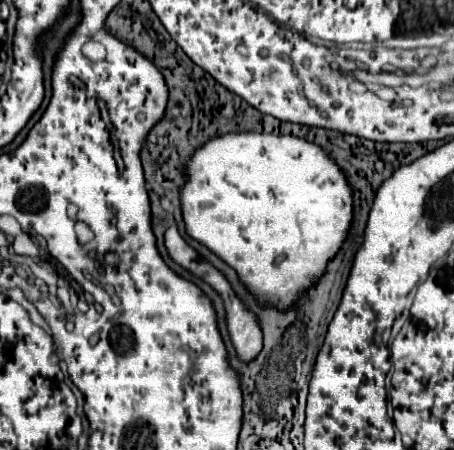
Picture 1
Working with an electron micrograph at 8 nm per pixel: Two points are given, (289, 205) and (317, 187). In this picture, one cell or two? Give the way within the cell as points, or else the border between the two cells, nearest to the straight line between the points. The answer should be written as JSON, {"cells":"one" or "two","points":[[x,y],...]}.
{"cells":"one","points":[[303,190]]}

